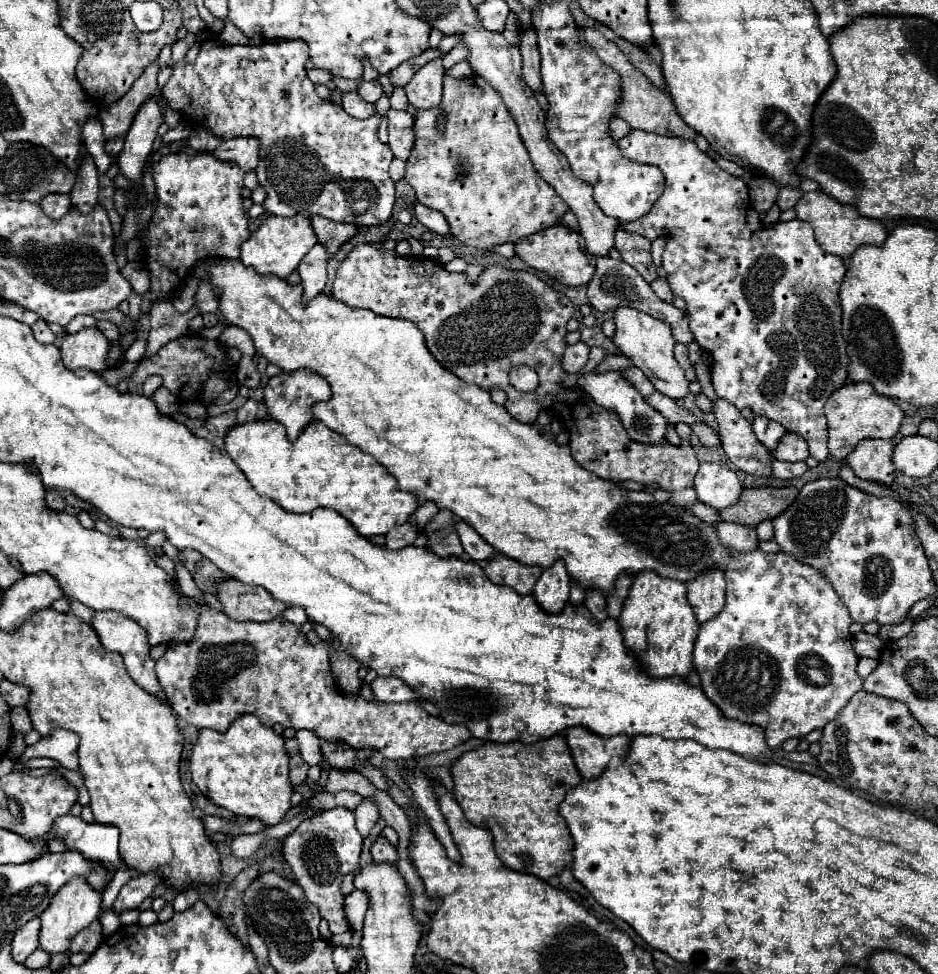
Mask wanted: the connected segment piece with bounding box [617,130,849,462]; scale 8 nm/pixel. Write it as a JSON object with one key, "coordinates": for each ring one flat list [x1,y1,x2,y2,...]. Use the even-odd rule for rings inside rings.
{"coordinates":[[631,130,617,140,617,148,623,158,657,166,665,176,665,190,657,204,641,220,621,226,651,240,657,236,667,238,661,266,667,272,673,296,683,298,687,304,689,328,695,334,695,342,713,358,711,380,715,394,739,410,751,408,757,416,777,420,783,428,807,440,809,454,815,460,827,460,825,400,847,382,849,368,849,356,841,336,839,304,839,286,845,276,843,258,825,252,817,244,813,228,807,222,801,224,797,218,751,232,745,222,751,206,747,184,721,170,693,140]]}

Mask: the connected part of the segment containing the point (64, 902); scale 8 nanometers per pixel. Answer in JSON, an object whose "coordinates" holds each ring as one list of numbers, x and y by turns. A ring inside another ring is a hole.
{"coordinates":[[69,880,57,896,53,896,49,908,39,916,41,918,41,930,39,930,39,948,47,954,59,954,69,952,69,944,83,928,87,928,101,912,101,894,93,892,85,880]]}

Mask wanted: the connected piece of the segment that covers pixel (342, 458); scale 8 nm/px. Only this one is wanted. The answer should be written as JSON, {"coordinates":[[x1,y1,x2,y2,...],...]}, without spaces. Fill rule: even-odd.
{"coordinates":[[271,418,237,424,225,432,225,452,259,496,271,498,289,512,333,508,367,538,387,534,419,506,419,500,403,492,373,456,349,444,341,434,331,432,319,420,311,420,295,442,289,442,285,428]]}

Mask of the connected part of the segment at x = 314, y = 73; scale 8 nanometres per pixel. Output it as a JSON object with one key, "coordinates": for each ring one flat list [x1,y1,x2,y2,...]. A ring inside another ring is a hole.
{"coordinates":[[317,68,307,70,307,76,313,84,327,84,329,80,333,80,333,74,329,74,327,70,317,70]]}

